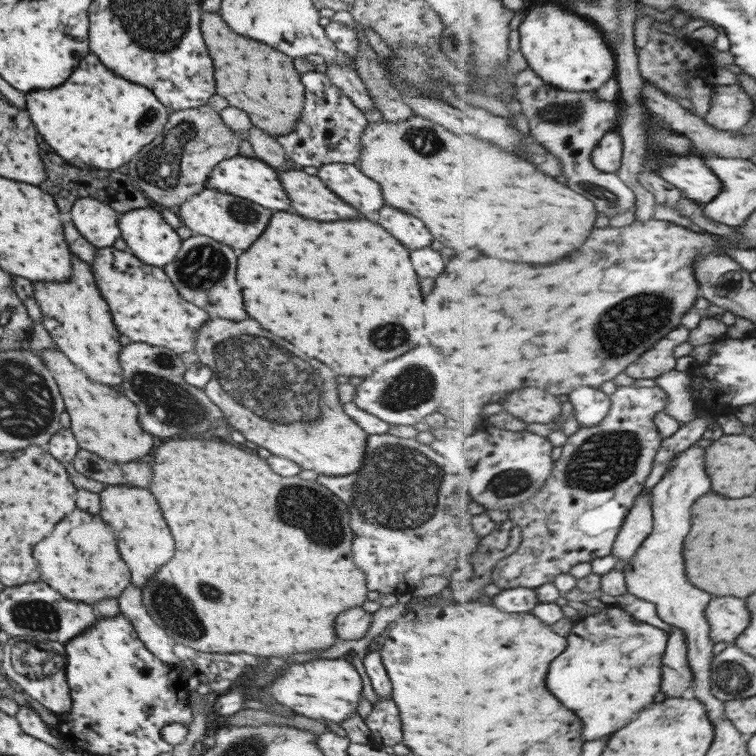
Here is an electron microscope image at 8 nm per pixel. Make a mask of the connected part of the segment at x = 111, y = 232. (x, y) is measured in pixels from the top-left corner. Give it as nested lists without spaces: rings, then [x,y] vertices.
[[[94,198],[76,200],[70,216],[78,232],[98,249],[112,247],[121,236],[118,212]]]

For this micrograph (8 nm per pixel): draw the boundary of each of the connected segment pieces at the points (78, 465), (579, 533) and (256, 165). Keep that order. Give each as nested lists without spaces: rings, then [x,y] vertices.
[[[79,449],[72,463],[80,474],[86,475],[86,478],[107,485],[127,484],[148,489],[148,484],[152,480],[150,464],[140,464],[138,461],[108,462],[100,455],[84,449]]]
[[[619,386],[611,395],[612,410],[598,426],[581,426],[563,446],[562,456],[555,462],[555,470],[546,484],[526,502],[514,507],[511,520],[523,528],[523,542],[518,551],[501,560],[493,570],[494,591],[516,587],[540,588],[555,583],[556,577],[571,573],[581,562],[593,562],[611,555],[640,494],[647,488],[657,456],[665,442],[659,429],[658,416],[671,402],[665,388]]]
[[[238,154],[222,160],[222,162],[216,164],[207,178],[206,187],[252,200],[252,202],[256,202],[264,208],[270,208],[270,210],[290,210],[290,200],[286,198],[286,192],[284,192],[280,180],[278,180],[278,174],[268,164],[264,164],[263,160],[256,157],[246,157]]]

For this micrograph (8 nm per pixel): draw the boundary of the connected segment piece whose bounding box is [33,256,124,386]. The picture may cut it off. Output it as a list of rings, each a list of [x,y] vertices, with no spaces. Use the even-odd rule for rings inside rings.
[[[72,256],[72,276],[66,282],[33,282],[34,297],[42,312],[42,324],[52,341],[80,371],[100,384],[122,382],[120,367],[120,332],[114,326],[108,302],[104,301],[94,282],[90,266],[78,256]]]

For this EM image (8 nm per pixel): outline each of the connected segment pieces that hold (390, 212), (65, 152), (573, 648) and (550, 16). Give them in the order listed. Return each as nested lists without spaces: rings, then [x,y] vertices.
[[[384,206],[378,212],[378,224],[382,224],[394,238],[406,248],[426,248],[432,244],[432,234],[416,216],[408,216],[396,208]]]
[[[90,54],[80,62],[76,72],[60,86],[44,92],[30,92],[26,94],[26,108],[32,118],[32,124],[36,130],[44,136],[44,140],[70,164],[78,168],[94,166],[100,170],[116,170],[132,160],[134,154],[138,154],[146,144],[150,144],[164,130],[170,110],[156,98],[148,88],[142,88],[140,84],[132,84],[116,74],[112,74],[100,60]]]
[[[618,605],[607,606],[576,626],[568,652],[552,664],[548,686],[568,708],[580,712],[586,722],[584,736],[598,740],[628,726],[662,692],[662,666],[670,632],[639,621]]]
[[[554,2],[532,8],[526,22],[520,26],[520,33],[521,52],[527,59],[530,68],[534,69],[550,84],[569,91],[588,92],[599,91],[610,79],[616,78],[617,56],[612,54],[612,48],[608,46],[604,34],[594,24],[584,20],[582,16],[570,14],[570,12],[566,12],[562,6],[558,6]]]

